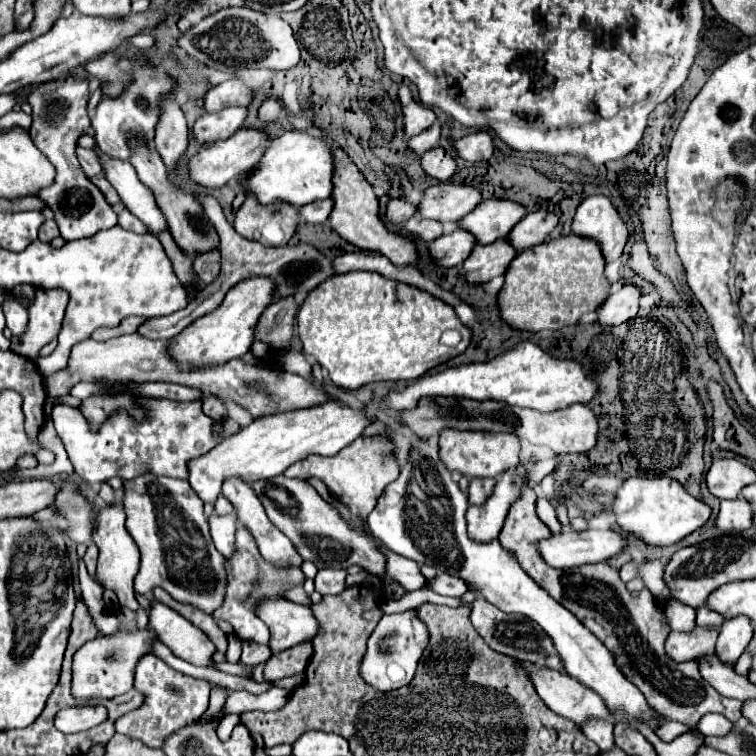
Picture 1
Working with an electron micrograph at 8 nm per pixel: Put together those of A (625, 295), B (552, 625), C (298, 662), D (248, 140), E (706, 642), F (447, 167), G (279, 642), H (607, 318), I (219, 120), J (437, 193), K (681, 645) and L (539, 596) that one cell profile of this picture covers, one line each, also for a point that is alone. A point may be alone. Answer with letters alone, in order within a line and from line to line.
A H
B L
C
D
E K
F
G
I
J

